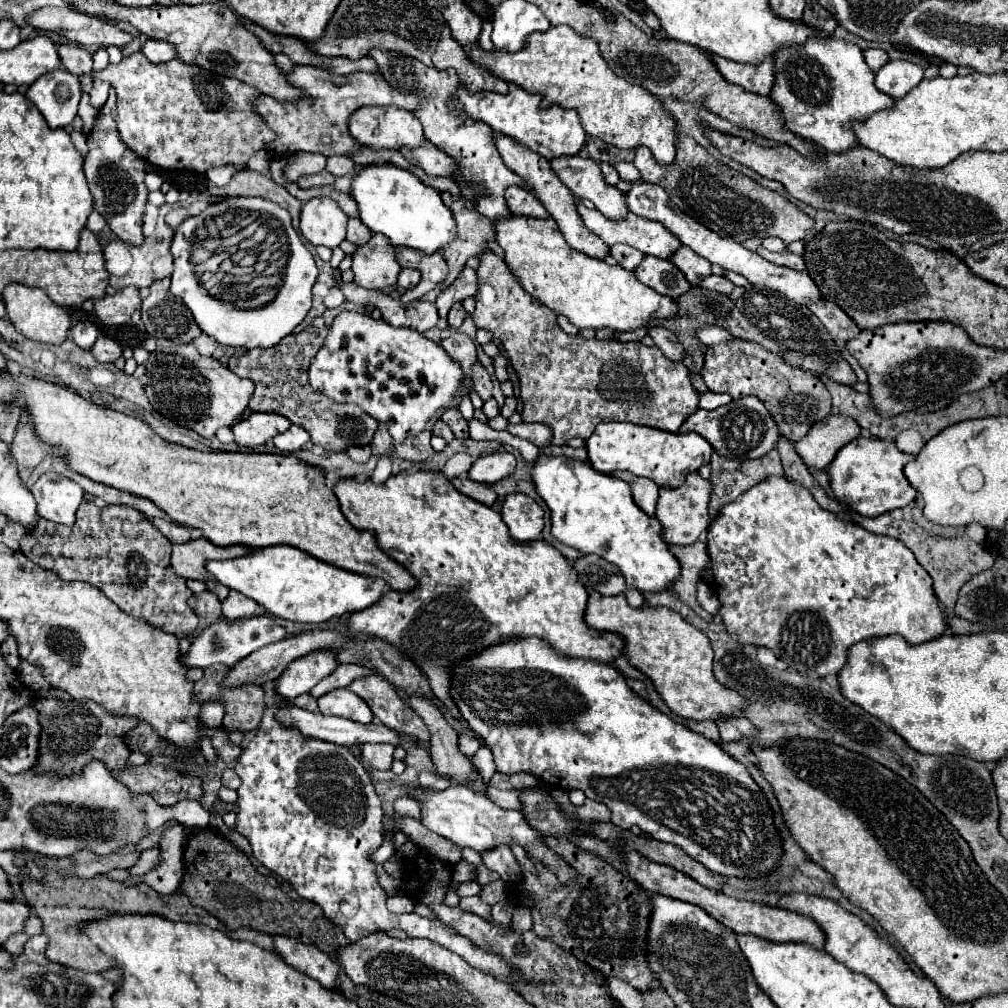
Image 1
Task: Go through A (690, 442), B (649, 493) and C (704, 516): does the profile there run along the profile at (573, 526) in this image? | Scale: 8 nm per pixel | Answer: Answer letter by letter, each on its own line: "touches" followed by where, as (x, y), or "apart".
A: touches (597, 470)
B: touches (632, 495)
C: touches (661, 529)

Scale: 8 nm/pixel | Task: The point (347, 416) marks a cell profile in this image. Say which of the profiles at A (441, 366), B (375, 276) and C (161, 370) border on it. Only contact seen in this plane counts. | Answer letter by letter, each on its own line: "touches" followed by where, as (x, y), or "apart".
A: touches (328, 396)
B: apart
C: touches (245, 378)

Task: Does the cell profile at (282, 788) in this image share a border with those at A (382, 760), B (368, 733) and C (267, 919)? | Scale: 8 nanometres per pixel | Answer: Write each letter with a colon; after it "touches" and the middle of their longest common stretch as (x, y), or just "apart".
A: touches (364, 763)
B: touches (304, 734)
C: touches (327, 917)

